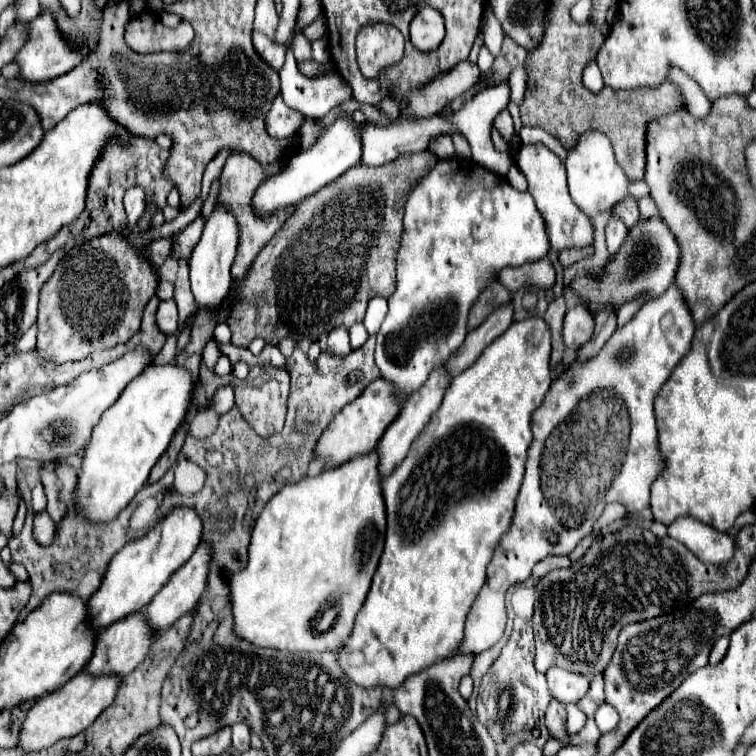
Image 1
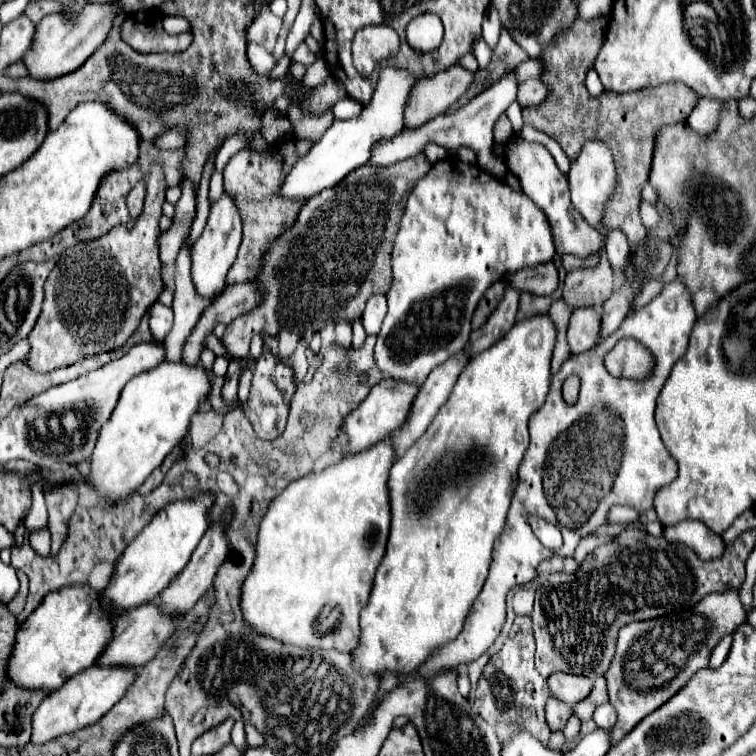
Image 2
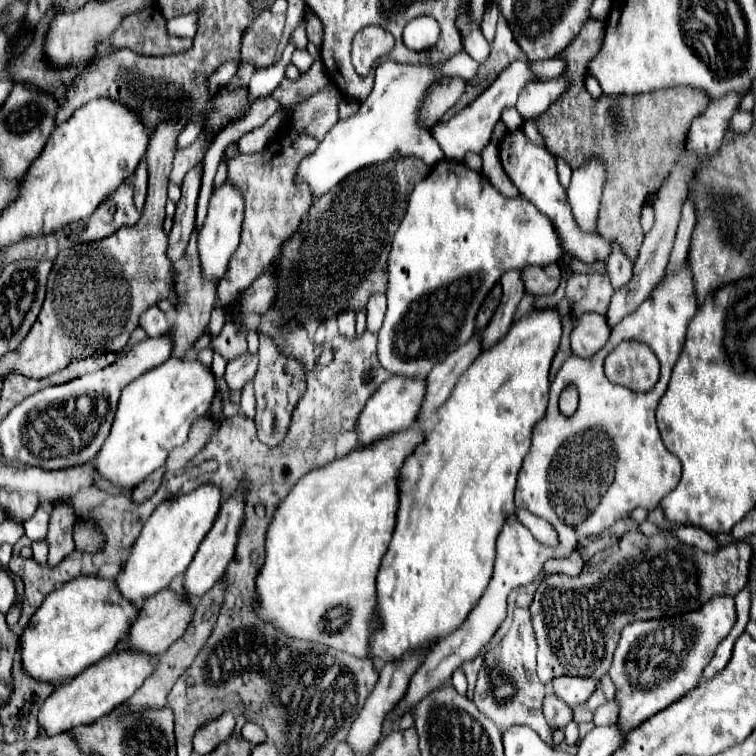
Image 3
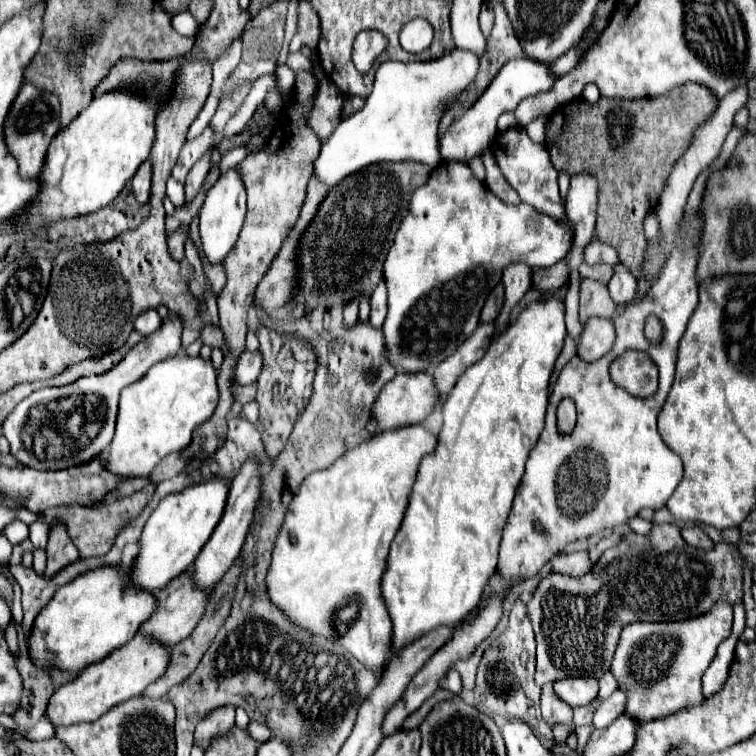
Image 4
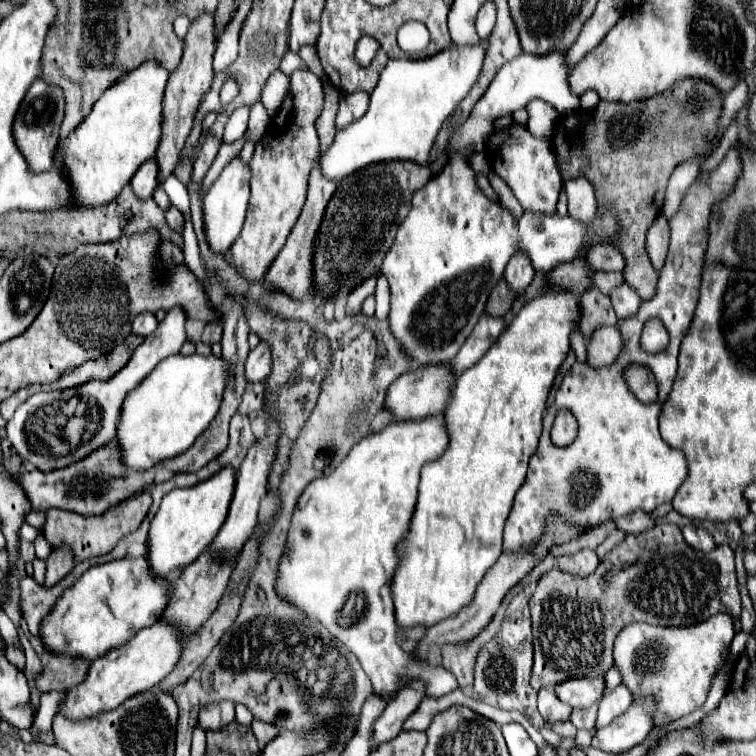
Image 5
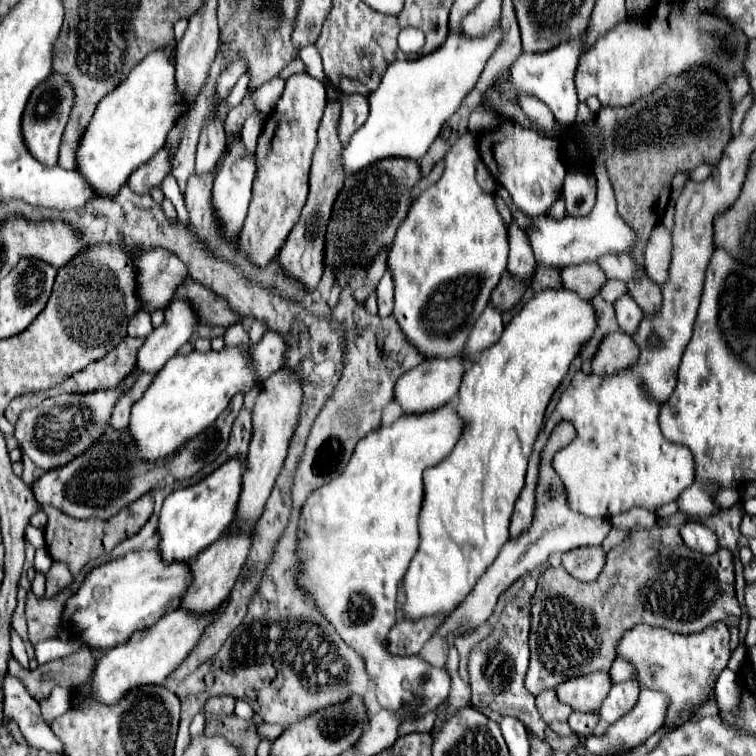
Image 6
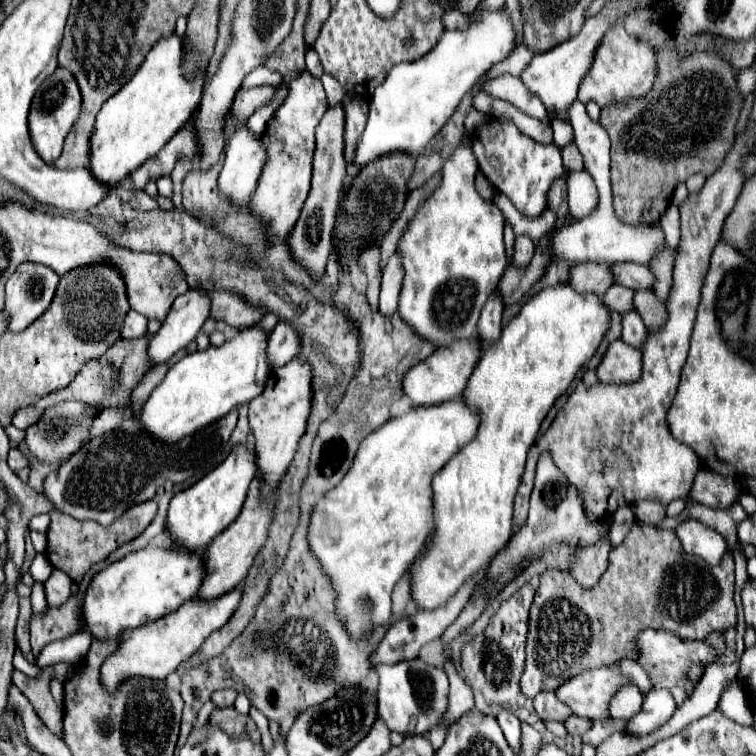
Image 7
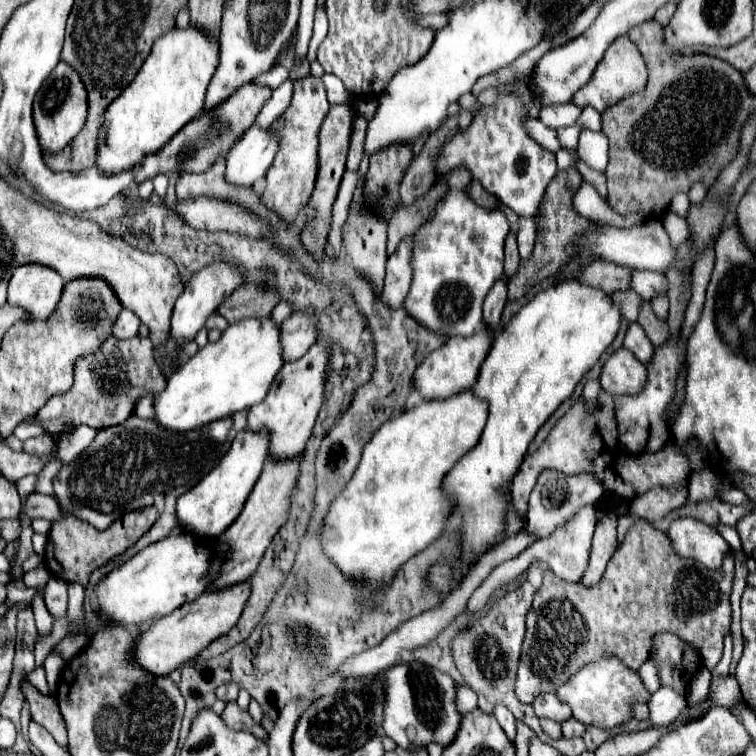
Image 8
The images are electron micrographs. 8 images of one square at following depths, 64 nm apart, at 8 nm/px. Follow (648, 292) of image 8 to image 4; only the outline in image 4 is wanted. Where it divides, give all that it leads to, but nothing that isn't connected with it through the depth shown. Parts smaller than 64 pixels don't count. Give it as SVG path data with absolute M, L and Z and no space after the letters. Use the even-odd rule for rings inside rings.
M592 240L584 250L584 262L590 264L590 266L596 266L600 262L616 266L620 262L620 258L618 258L618 252L612 246L608 246L600 240Z

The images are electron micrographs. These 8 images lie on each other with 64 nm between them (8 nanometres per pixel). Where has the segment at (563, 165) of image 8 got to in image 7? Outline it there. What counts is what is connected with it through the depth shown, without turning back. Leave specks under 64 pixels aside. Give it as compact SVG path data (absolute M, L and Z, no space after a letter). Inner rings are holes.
M570 144L570 146L562 148L562 162L564 162L566 170L582 170L584 168L582 156L580 156L576 144Z

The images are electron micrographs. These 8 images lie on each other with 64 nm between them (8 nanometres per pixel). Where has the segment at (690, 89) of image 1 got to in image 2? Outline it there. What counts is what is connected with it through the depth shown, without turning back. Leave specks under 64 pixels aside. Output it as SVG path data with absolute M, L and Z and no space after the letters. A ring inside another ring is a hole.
M700 98L696 108L692 110L690 118L688 118L688 126L700 136L706 138L712 132L716 132L718 122L720 122L720 110L722 110L724 102L718 100L710 100L710 98Z

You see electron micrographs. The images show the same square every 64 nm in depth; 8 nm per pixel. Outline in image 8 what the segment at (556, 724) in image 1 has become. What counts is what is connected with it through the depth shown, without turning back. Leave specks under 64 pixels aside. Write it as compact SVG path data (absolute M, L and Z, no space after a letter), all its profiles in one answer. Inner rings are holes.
M540 694L534 700L534 710L538 718L550 718L556 722L564 722L572 716L572 710L568 708L568 704L560 702L556 694Z

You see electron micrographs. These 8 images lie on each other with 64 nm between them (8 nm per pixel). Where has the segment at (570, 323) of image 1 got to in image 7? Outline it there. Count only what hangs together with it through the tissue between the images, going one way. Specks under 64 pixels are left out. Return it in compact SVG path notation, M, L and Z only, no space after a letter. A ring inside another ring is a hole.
M622 340L610 344L604 360L600 362L596 376L602 384L630 384L640 380L642 374L642 354L626 346Z

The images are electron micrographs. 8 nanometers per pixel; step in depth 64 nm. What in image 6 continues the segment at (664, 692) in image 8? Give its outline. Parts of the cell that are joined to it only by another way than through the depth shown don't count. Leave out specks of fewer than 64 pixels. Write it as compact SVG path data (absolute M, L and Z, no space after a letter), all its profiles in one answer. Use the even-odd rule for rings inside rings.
M644 688L632 712L614 722L602 738L588 736L584 748L590 754L602 754L608 748L634 748L646 742L664 726L668 714L668 696L658 690Z

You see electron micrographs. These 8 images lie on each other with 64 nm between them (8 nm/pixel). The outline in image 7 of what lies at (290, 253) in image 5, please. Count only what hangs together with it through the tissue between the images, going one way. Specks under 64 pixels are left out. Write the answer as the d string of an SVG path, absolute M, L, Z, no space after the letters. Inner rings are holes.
M342 104L330 106L324 114L322 122L316 130L316 152L314 152L314 174L312 174L312 188L310 196L302 208L302 214L294 226L294 234L290 238L290 248L294 256L314 274L322 276L326 270L328 252L332 246L332 228L338 210L338 198L344 186L346 176L346 162L344 162L344 108Z

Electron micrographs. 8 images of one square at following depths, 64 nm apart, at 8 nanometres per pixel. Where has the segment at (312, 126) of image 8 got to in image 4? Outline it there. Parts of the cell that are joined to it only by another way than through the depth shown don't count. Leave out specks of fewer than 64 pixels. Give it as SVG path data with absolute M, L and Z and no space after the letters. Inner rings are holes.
M300 70L296 72L296 86L292 90L292 96L280 110L280 114L274 118L272 130L268 140L258 152L252 152L240 166L242 180L246 184L248 192L248 214L240 232L240 238L232 252L228 252L224 266L228 272L228 282L224 290L218 294L218 316L220 316L220 328L224 332L226 340L226 352L224 362L218 372L218 388L220 388L220 400L214 410L214 420L208 420L200 432L198 440L202 444L190 444L188 454L184 454L188 460L206 460L210 454L206 450L206 442L214 442L214 452L224 444L226 436L226 418L234 404L232 396L232 384L234 384L234 368L238 364L240 354L246 350L246 332L248 332L248 310L254 302L254 290L256 284L262 280L266 270L270 268L272 260L276 258L282 242L286 240L288 232L296 224L300 216L300 208L306 198L306 186L312 176L312 160L320 154L320 140L314 134L314 130L308 126L308 116L314 106L314 98L318 96L318 82L312 70ZM298 78L300 78L300 110L298 110Z

